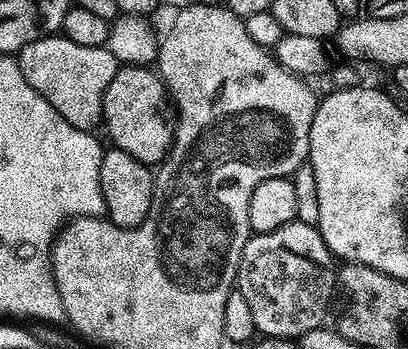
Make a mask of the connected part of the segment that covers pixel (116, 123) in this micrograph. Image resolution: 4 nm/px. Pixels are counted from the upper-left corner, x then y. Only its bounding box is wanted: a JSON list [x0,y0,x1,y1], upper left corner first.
[103,65,176,166]

